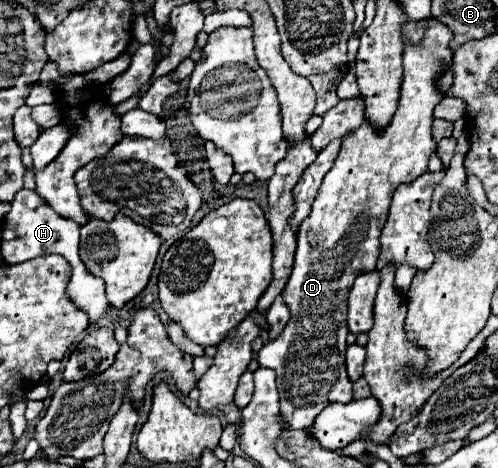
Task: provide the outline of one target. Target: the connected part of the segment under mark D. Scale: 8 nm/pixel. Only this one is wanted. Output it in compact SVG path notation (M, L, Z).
M424 18L418 26L424 26L424 38L404 48L404 78L396 114L384 128L374 128L364 120L360 128L344 136L340 154L324 176L312 212L298 230L294 266L282 292L284 300L276 296L266 312L270 342L260 348L258 364L276 372L280 412L290 428L310 426L326 404L352 400L352 382L344 366L348 292L362 270L376 268L380 228L388 218L394 190L402 182L412 182L424 174L428 158L438 148L432 136L432 112L444 98L438 80L452 66L450 40L454 34L436 18Z

